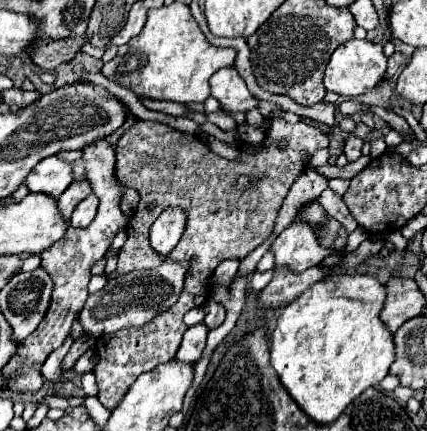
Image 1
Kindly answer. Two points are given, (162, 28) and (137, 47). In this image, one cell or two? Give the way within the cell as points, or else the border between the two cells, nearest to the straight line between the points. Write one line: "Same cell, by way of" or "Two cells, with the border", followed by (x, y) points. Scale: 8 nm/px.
Same cell, by way of (149, 39)

